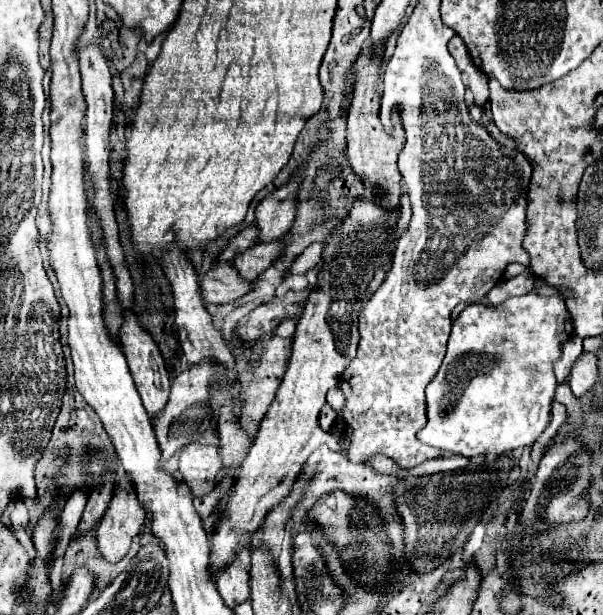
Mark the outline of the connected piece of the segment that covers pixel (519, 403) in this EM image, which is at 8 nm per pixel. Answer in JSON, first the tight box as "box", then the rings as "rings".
{"box":[419,293,573,457],"rings":[[[527,293],[511,297],[497,307],[465,307],[453,321],[443,365],[435,375],[435,381],[427,387],[429,421],[419,431],[419,439],[427,445],[463,457],[499,455],[517,447],[533,445],[549,425],[553,393],[557,389],[553,363],[561,355],[561,343],[569,337],[573,337],[571,315],[559,297]]]}

